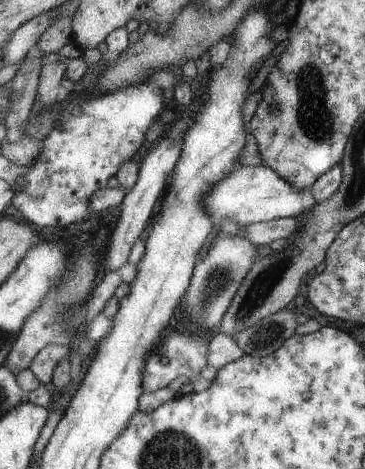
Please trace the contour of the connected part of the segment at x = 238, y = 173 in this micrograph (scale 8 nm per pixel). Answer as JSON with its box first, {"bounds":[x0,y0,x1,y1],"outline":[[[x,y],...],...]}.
{"bounds":[203,166,316,227],"outline":[[[238,166],[231,171],[221,182],[218,182],[210,192],[203,196],[203,208],[211,218],[215,219],[215,225],[221,225],[224,220],[236,220],[239,224],[246,227],[248,224],[256,222],[267,222],[276,218],[285,218],[306,214],[306,212],[316,203],[313,191],[306,188],[304,191],[294,187],[293,184],[282,179],[282,176],[268,166]]]}

